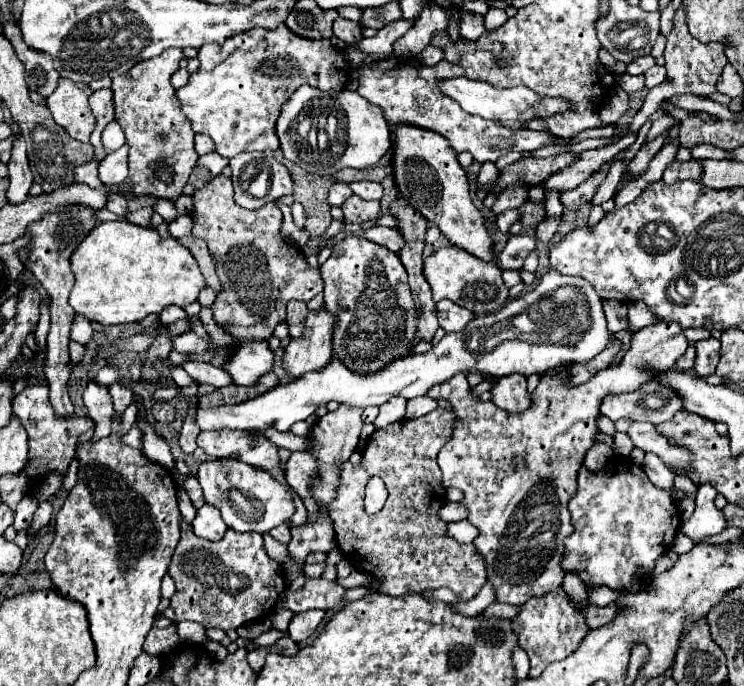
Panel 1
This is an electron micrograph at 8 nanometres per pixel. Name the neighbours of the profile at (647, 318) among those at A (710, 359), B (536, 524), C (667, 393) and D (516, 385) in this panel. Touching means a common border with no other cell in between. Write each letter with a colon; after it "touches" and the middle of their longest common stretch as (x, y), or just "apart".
A: apart
B: touches (645, 326)
C: apart
D: apart

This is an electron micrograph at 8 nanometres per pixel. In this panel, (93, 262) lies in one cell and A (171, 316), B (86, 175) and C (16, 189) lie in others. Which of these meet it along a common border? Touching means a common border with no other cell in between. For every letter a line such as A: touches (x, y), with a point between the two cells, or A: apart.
A: touches (170, 305)
B: apart
C: apart

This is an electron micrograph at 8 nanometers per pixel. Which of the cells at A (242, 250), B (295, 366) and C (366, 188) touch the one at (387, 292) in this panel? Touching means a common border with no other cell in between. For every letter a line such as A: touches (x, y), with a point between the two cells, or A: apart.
A: touches (321, 279)
B: touches (332, 328)
C: apart

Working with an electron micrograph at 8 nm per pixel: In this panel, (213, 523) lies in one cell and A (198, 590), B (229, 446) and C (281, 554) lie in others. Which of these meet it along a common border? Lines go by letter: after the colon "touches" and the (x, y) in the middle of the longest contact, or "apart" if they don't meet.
A: touches (204, 537)
B: apart
C: apart

